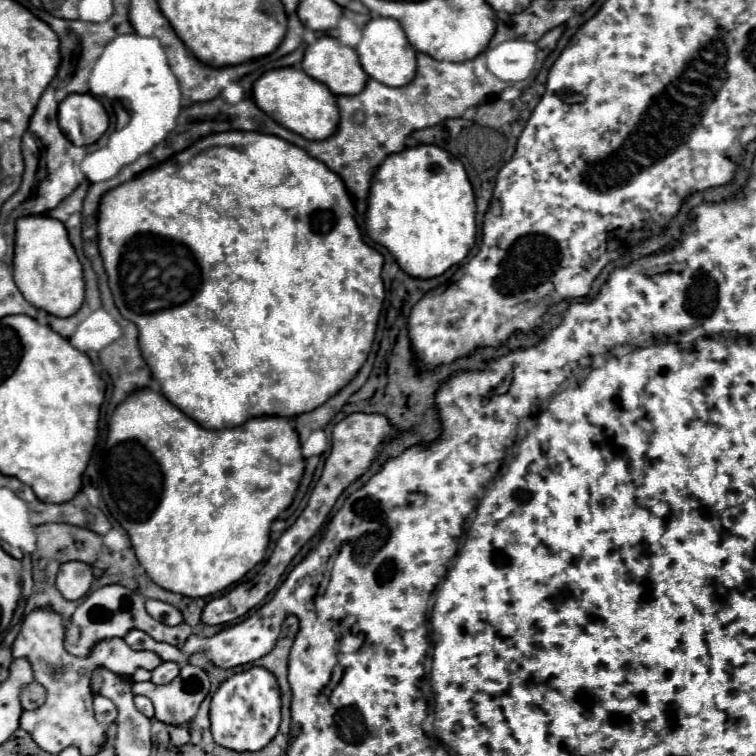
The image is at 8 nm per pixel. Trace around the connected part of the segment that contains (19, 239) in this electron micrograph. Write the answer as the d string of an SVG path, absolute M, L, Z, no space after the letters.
M47 215L17 219L13 269L13 279L31 305L45 309L55 317L71 317L79 311L85 299L83 267L67 237L67 229L57 219Z

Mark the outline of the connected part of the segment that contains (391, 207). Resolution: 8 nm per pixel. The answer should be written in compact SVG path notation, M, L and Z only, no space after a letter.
M417 145L387 155L371 177L365 231L371 241L387 247L399 267L411 277L433 279L443 275L449 267L463 261L475 243L475 197L465 167L437 145Z

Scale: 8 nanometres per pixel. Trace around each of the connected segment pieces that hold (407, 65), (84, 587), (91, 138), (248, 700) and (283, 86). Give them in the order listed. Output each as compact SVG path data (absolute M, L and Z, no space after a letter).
M373 17L363 27L363 37L357 45L357 55L359 55L359 63L365 69L365 73L383 85L403 87L415 77L415 67L417 67L415 49L409 45L405 31L401 29L401 25L395 19Z
M67 561L59 567L57 589L65 599L81 599L93 583L93 571L87 563Z
M73 93L59 105L59 127L75 145L91 145L107 131L109 117L93 95Z
M251 667L225 679L215 691L209 707L211 733L217 745L233 751L259 751L279 731L281 695L275 677L263 667Z
M295 67L273 69L261 75L253 85L253 99L259 103L261 111L267 111L279 125L299 133L305 139L321 141L337 131L339 125L339 109L337 97L329 91L325 83L311 79L305 71Z

